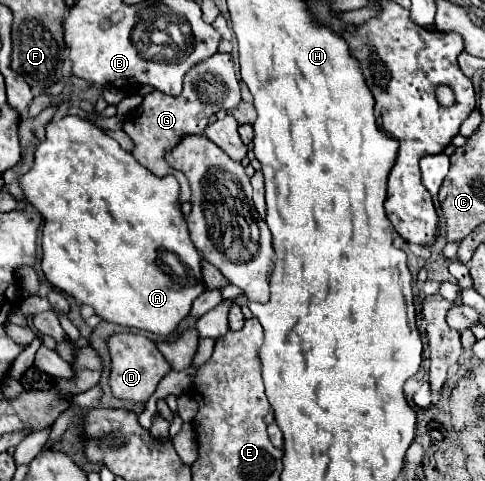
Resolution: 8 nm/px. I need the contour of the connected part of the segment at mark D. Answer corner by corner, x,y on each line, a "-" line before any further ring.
113,334
107,340
109,356
111,356
111,376
109,386
117,400
133,402
137,406
145,406
147,400
155,394
157,384
171,372
171,364
165,360
165,356
157,350
157,346
141,336
141,334

